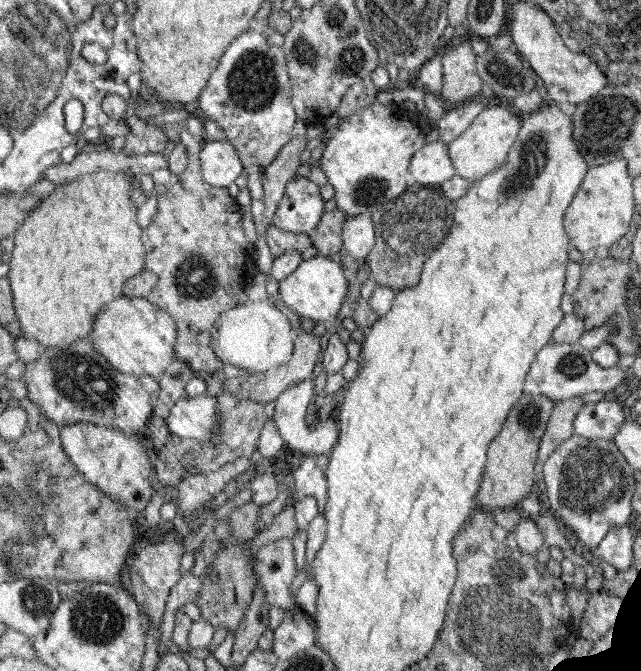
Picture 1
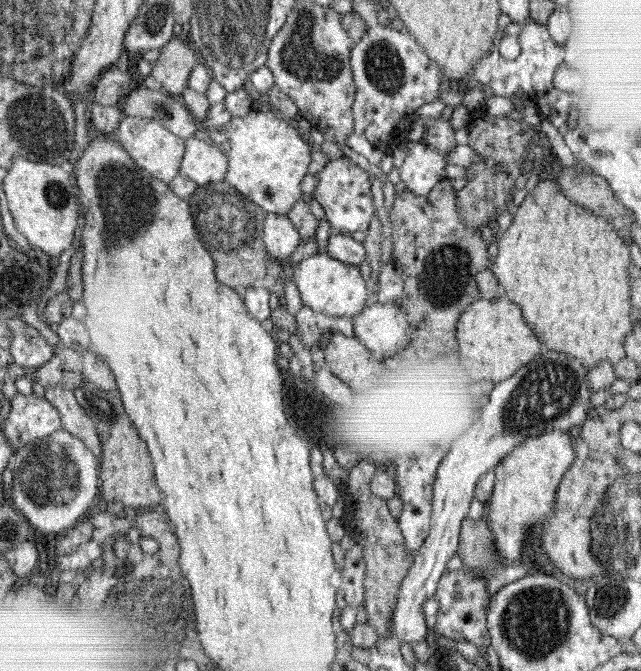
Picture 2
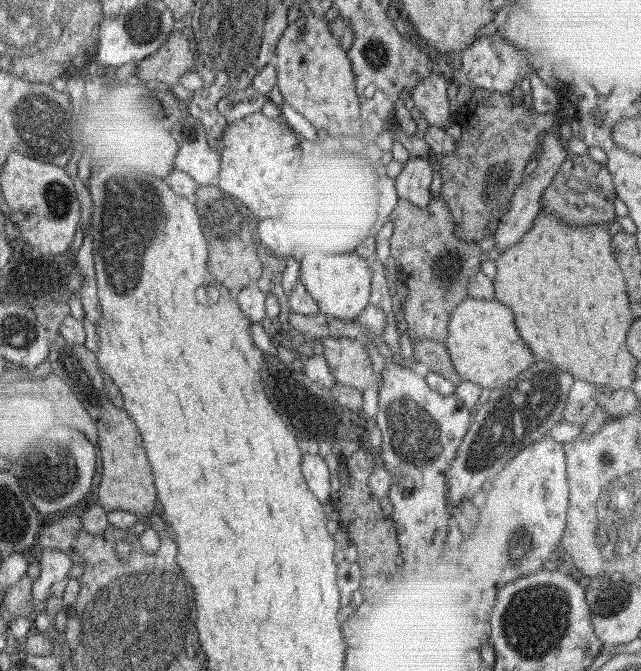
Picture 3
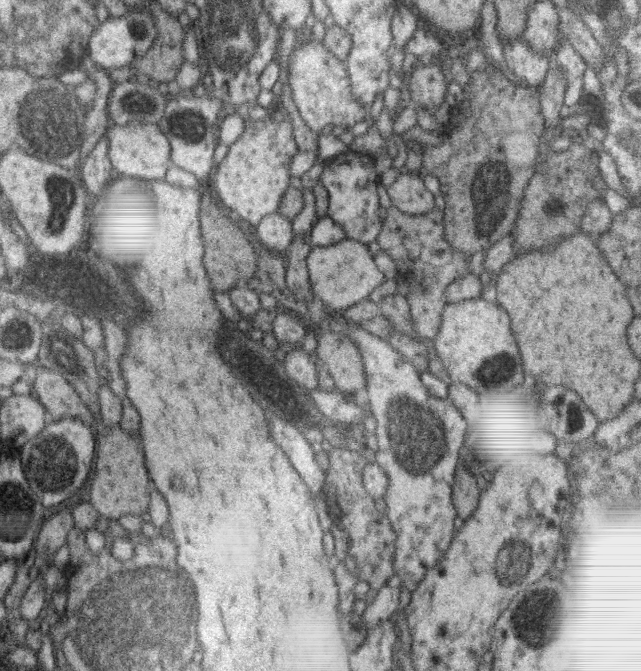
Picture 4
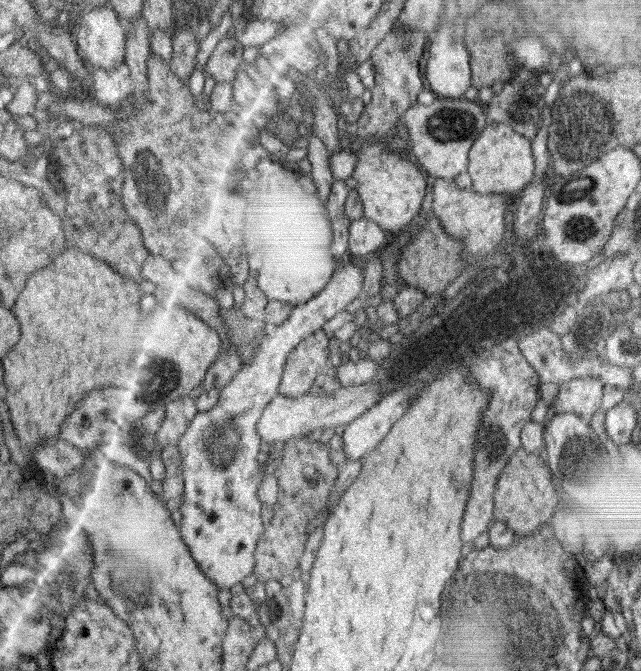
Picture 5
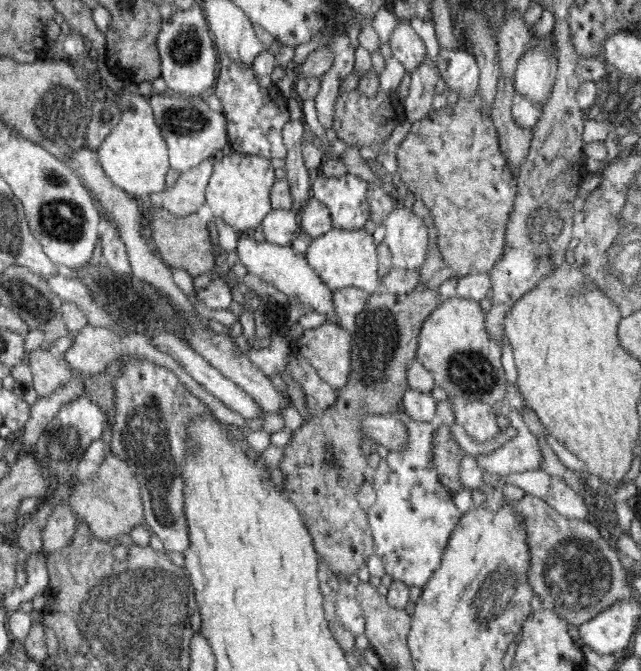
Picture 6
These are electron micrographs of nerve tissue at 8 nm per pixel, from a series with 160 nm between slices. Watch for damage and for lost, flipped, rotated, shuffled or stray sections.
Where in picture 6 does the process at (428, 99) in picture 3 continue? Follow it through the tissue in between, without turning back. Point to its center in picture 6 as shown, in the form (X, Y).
(406, 45)

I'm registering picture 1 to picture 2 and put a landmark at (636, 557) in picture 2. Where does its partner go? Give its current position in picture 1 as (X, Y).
(4, 557)

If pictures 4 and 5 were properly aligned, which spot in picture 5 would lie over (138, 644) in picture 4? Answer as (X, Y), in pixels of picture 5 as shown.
(499, 650)

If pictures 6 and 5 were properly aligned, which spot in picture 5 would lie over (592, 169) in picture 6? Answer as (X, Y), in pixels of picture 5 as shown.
(51, 163)

